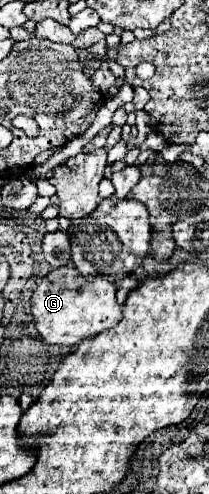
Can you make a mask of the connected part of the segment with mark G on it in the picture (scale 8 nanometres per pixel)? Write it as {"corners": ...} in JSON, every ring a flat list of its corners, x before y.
{"corners":[[72,263,58,267,44,275,32,293,32,319,46,343,78,345,90,335,116,327,122,319,122,309,116,301,116,285,104,277,94,277,88,281,74,269]]}

